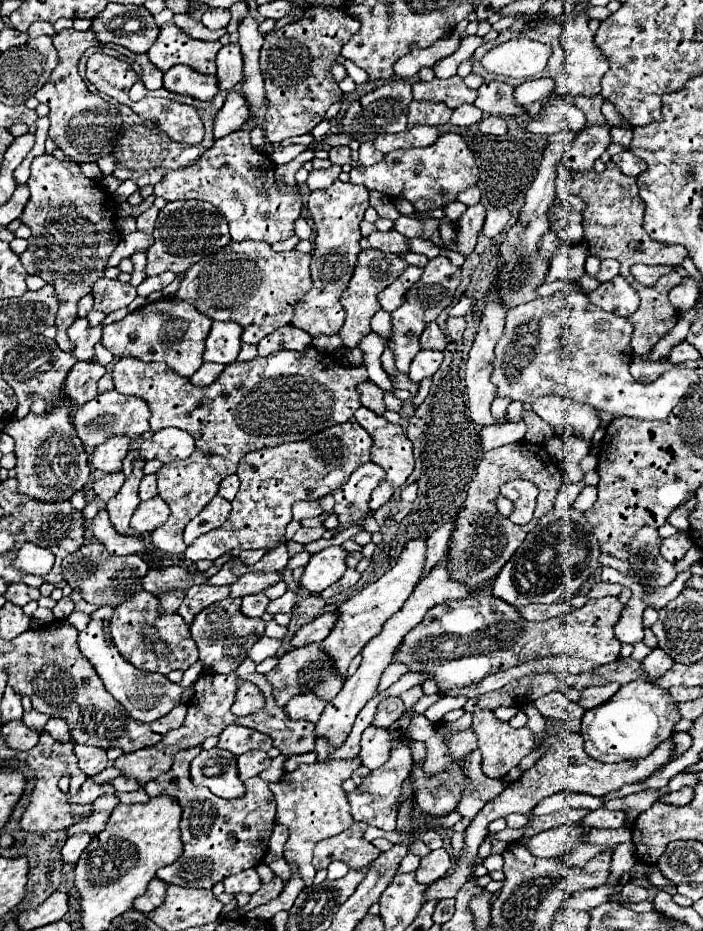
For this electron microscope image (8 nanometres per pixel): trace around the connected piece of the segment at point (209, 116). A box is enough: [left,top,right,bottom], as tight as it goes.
[112,82,227,188]

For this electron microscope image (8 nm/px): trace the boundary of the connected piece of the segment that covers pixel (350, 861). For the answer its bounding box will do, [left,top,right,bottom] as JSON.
[312,822,380,870]

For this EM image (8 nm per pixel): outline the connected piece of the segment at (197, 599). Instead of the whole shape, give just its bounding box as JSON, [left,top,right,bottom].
[180,584,230,626]

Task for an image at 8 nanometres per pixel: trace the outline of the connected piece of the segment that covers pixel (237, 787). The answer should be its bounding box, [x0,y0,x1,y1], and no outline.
[190,750,244,800]

